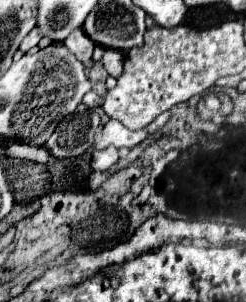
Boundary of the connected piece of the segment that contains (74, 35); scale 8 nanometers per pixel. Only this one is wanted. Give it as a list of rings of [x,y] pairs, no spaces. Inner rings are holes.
[[[81,28],[73,30],[73,32],[65,38],[63,44],[65,44],[65,46],[77,56],[77,60],[83,62],[83,64],[87,64],[87,62],[93,58],[93,48],[95,48],[95,44],[93,44],[93,40],[89,40],[89,36],[87,36]]]

